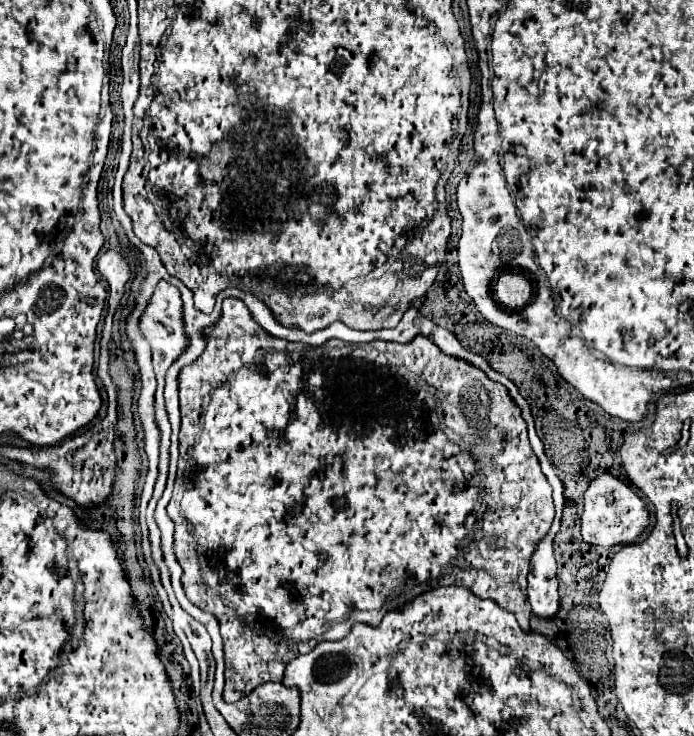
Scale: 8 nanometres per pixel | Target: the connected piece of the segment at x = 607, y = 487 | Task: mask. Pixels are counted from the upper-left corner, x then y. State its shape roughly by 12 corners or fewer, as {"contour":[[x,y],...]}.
{"contour":[[602,472],[584,492],[584,542],[612,548],[648,526],[646,504]]}

